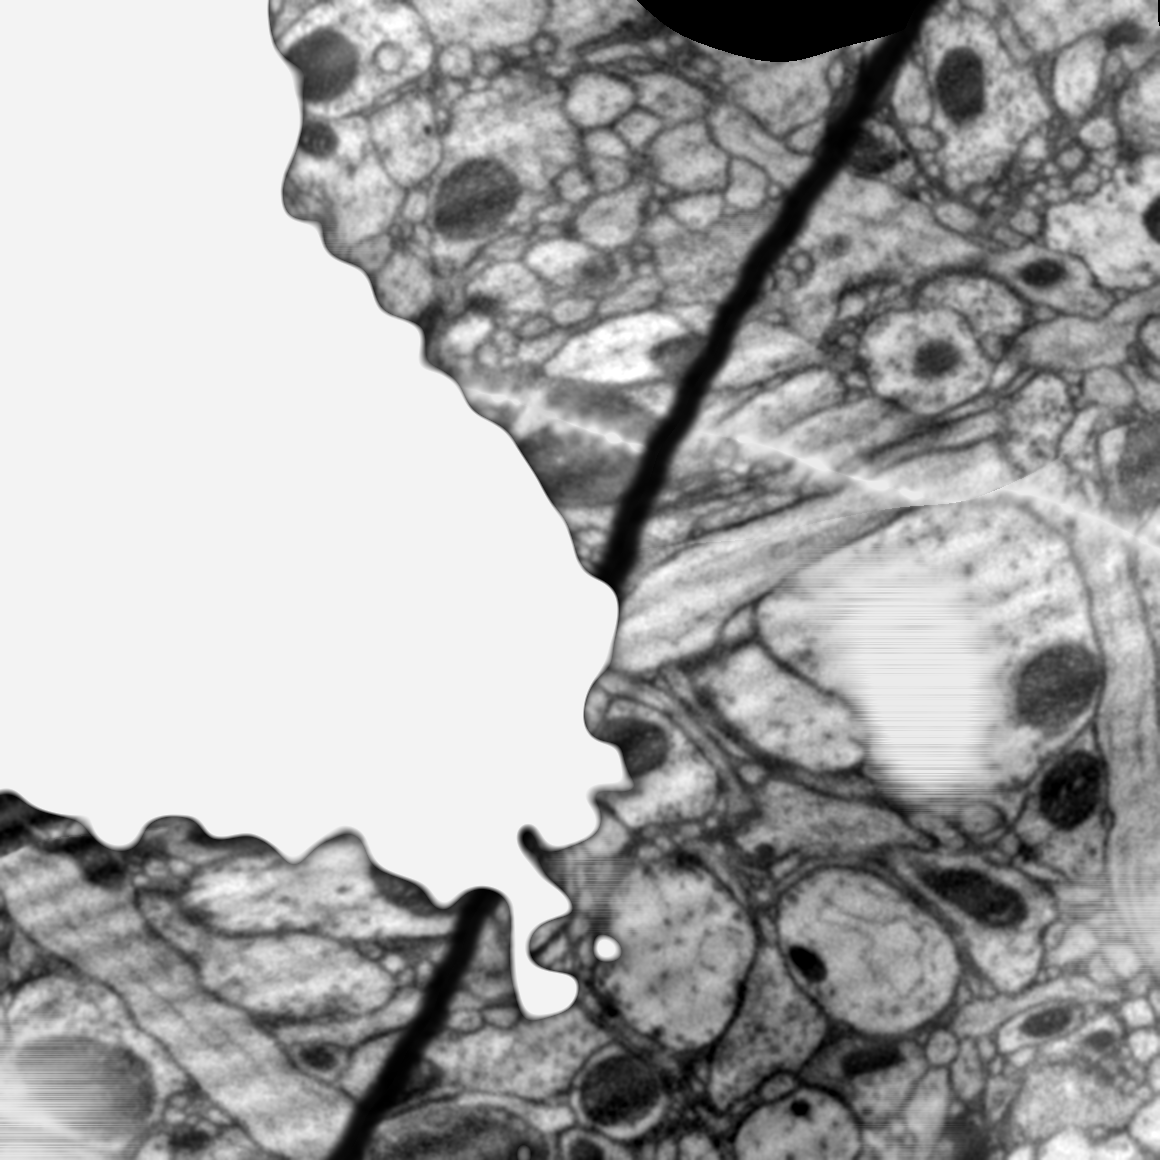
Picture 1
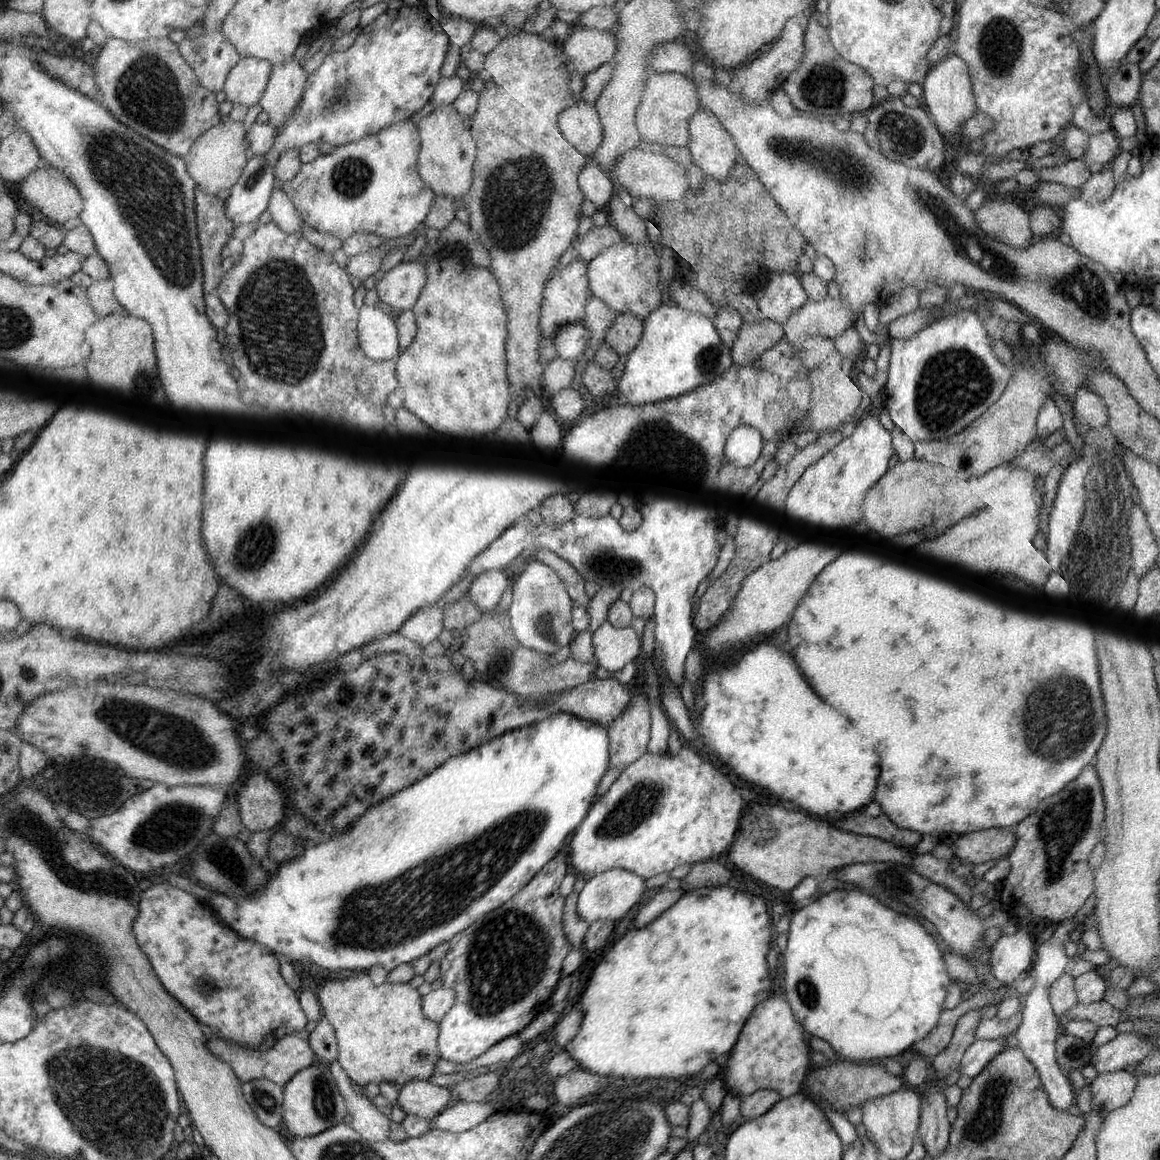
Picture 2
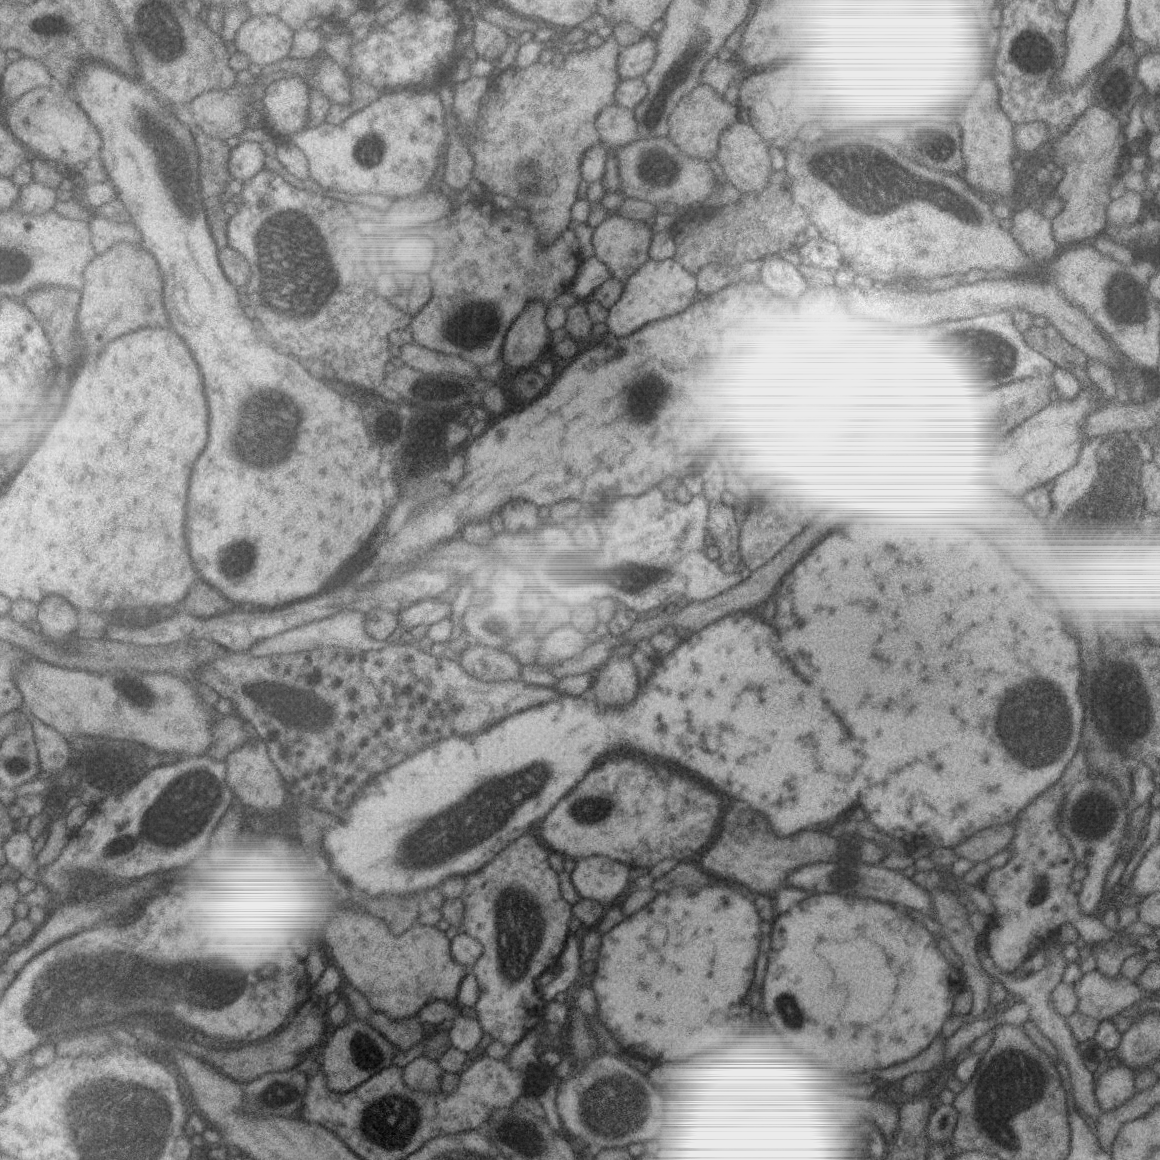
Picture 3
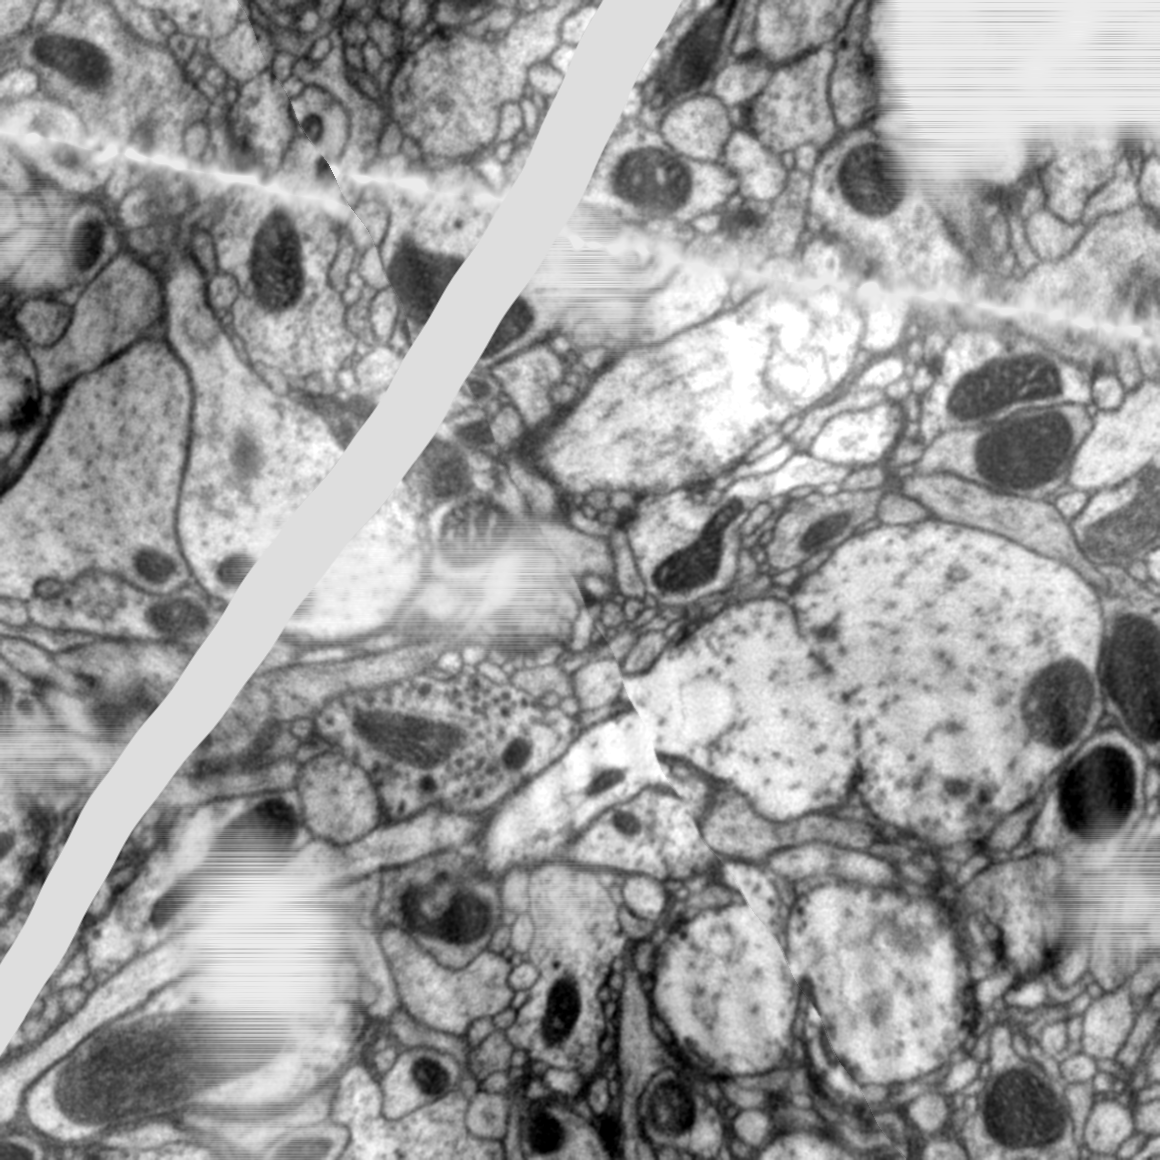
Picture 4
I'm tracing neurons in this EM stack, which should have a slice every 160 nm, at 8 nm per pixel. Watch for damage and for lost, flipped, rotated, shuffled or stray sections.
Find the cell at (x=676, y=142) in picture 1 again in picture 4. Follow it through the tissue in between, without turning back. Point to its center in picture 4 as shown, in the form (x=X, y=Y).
(x=697, y=128)

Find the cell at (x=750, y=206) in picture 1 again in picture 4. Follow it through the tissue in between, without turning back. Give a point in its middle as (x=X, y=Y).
(x=761, y=176)

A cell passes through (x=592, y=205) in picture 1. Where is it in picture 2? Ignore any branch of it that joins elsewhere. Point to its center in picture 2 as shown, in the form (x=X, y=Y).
(x=651, y=17)

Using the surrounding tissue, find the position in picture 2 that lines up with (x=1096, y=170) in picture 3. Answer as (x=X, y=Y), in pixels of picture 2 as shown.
(x=1065, y=161)

